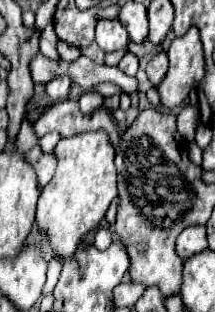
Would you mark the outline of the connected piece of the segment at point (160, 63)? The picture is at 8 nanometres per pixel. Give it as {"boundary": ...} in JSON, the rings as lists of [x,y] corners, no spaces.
{"boundary":[[[161,51],[161,53],[157,53],[157,55],[149,61],[149,65],[147,65],[147,75],[149,75],[149,79],[151,79],[153,85],[159,85],[159,81],[165,77],[165,73],[167,73],[167,53]]]}

